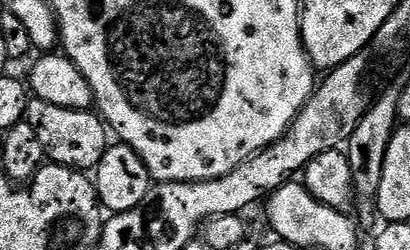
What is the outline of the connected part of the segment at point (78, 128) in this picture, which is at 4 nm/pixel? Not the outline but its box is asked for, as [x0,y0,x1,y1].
[26,99,110,171]

